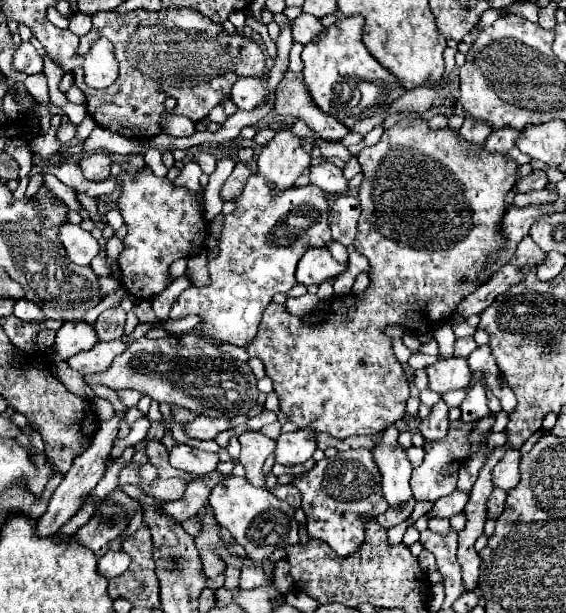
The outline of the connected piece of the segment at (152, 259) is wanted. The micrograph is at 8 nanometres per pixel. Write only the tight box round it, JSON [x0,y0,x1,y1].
[118,166,206,300]

